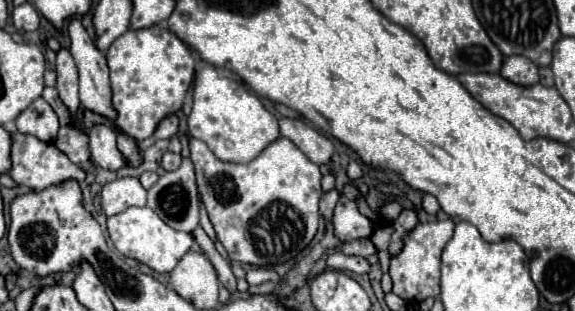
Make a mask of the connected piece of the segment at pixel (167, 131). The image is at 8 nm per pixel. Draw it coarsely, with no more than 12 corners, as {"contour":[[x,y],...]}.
{"contour":[[179,118],[161,120],[153,136],[171,138],[179,134]]}

